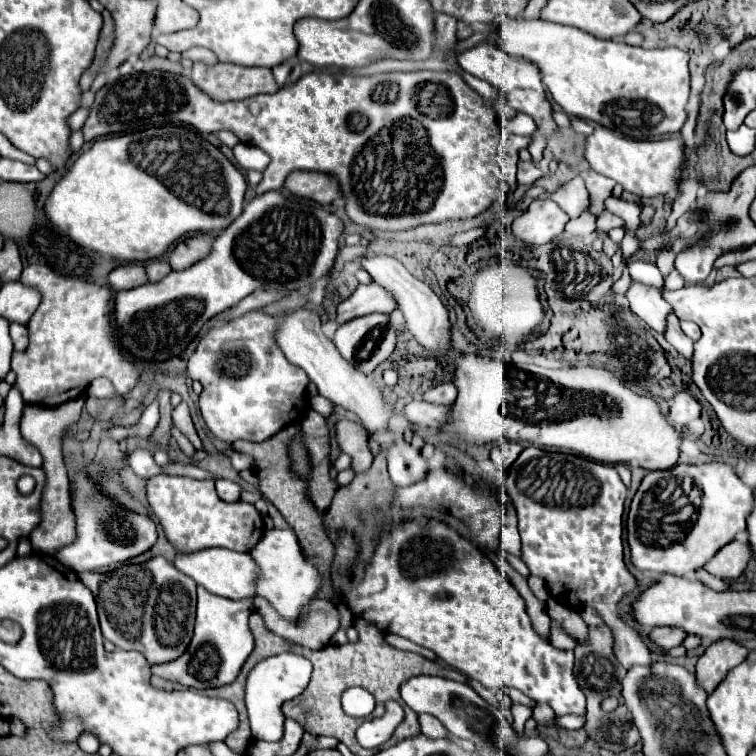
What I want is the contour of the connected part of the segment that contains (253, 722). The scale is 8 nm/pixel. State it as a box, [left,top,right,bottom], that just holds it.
[246,652,312,740]

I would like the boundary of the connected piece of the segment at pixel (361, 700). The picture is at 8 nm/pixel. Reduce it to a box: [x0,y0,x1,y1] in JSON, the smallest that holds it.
[342,688,376,717]

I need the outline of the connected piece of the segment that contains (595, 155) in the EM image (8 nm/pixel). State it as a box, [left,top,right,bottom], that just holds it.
[584,126,684,198]

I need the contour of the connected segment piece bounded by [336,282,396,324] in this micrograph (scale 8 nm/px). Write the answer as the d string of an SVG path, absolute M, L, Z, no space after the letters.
M372 282L368 286L358 286L346 300L338 304L336 324L344 324L346 320L354 320L368 314L388 314L394 308L394 298L384 288Z

